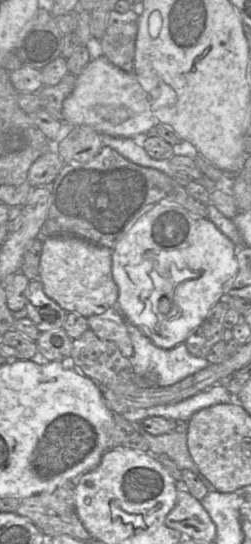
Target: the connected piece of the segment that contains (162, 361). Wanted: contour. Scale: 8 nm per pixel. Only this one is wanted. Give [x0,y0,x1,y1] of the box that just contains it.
[124,317,210,386]

